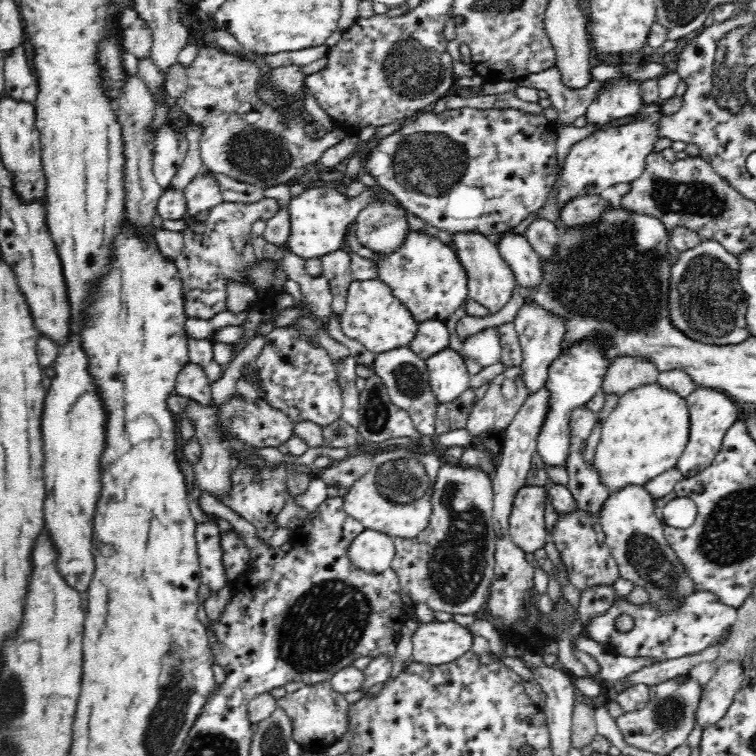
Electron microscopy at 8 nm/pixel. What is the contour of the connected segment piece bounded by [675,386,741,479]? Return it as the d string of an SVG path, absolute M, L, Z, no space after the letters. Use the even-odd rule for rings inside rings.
M696 387L692 394L685 398L685 405L689 412L689 439L685 449L675 464L675 468L683 478L694 476L706 468L719 451L727 428L740 419L739 405L724 393L713 388Z

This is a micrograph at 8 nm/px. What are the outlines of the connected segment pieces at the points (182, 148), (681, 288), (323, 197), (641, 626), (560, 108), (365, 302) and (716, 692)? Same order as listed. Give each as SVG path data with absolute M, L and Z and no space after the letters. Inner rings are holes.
M171 121L160 129L159 134L152 139L153 173L158 184L167 189L186 158L189 142L186 134L172 131Z
M701 237L702 242L694 248L680 252L671 268L670 312L674 316L674 325L686 336L704 344L738 344L752 336L747 327L748 299L738 278L740 278L740 257L728 252L720 241L712 237Z
M306 187L302 194L292 196L288 203L288 215L290 215L289 235L285 246L299 258L310 260L320 258L323 254L340 249L346 244L345 238L349 226L355 223L355 219L362 210L376 205L376 202L384 200L384 205L392 205L396 209L405 207L392 194L390 190L383 187L381 190L364 189L362 194L350 198L336 189L321 187Z
M697 591L682 603L678 611L672 613L658 613L647 603L631 604L625 598L618 598L610 609L605 616L592 620L585 631L601 644L605 652L628 656L650 655L654 657L654 662L700 654L712 644L723 644L730 637L730 628L736 625L739 614L737 609L722 603L714 592L708 591ZM622 614L632 618L632 630L616 630L616 618Z
M556 69L529 74L519 80L522 87L530 87L548 92L552 107L559 116L557 124L572 124L578 117L584 116L588 106L607 88L608 81L591 80L584 88L569 88L564 84L561 73Z
M352 280L347 288L345 310L341 316L341 328L348 338L363 344L369 352L390 353L409 347L417 331L418 322L392 294L383 282L372 280Z
M740 660L721 664L716 674L702 689L700 703L695 710L695 724L704 730L714 726L726 714L746 678Z

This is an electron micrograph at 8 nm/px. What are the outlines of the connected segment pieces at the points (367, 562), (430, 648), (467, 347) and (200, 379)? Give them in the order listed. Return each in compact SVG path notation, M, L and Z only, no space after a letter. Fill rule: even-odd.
M364 529L348 545L348 559L366 575L383 575L395 558L392 537L377 530Z
M453 621L419 623L410 658L424 665L449 663L471 649L472 637L466 627Z
M496 327L485 328L468 337L463 344L466 355L484 368L501 362L502 342Z
M188 361L182 370L176 375L174 392L180 396L196 399L200 403L207 404L210 396L216 393L211 386L208 377L204 374L200 365Z

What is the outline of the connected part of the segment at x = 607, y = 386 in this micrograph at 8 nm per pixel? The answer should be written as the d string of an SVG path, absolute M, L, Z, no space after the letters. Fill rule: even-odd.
M630 356L617 357L605 368L600 388L606 394L621 397L635 388L656 383L658 375L651 362Z

